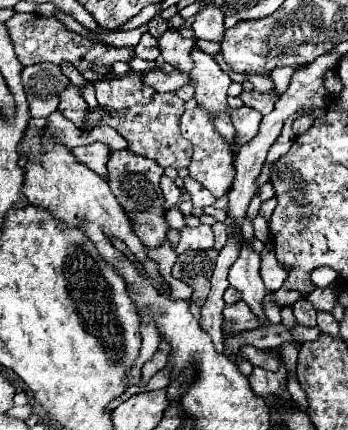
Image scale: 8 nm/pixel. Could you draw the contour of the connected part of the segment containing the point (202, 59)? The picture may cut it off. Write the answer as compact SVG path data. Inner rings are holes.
M194 49L192 59L194 59L194 69L190 71L190 77L194 77L194 89L196 89L194 99L214 117L216 131L222 133L222 139L228 145L232 145L236 131L232 127L226 103L226 91L232 79L218 67L212 55Z

